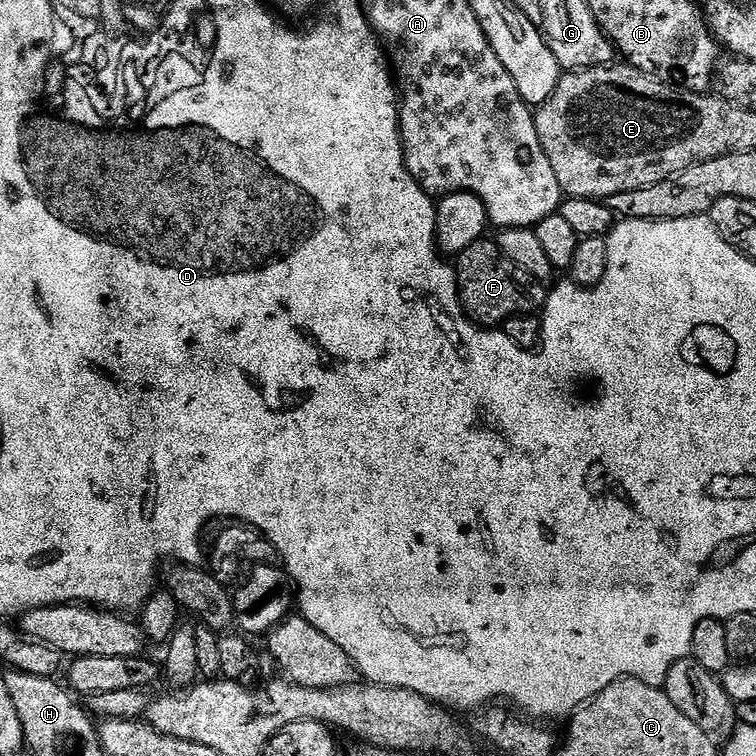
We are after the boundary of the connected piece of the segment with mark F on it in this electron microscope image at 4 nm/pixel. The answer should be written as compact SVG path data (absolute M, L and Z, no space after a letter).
M491 239L474 242L474 246L460 253L454 267L464 314L481 328L492 330L497 326L503 326L513 316L527 313L532 303L542 306L548 300L545 285L530 278L526 270L518 270L518 266L514 266L514 262L510 262L510 258L506 258L500 247Z

